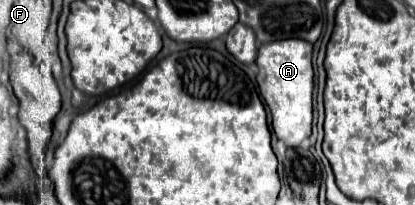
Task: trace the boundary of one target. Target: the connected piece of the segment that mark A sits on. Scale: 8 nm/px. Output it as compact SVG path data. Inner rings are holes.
M285 38L263 44L257 56L257 82L261 96L271 110L271 124L279 140L289 148L297 148L311 136L313 122L313 46L305 40Z

